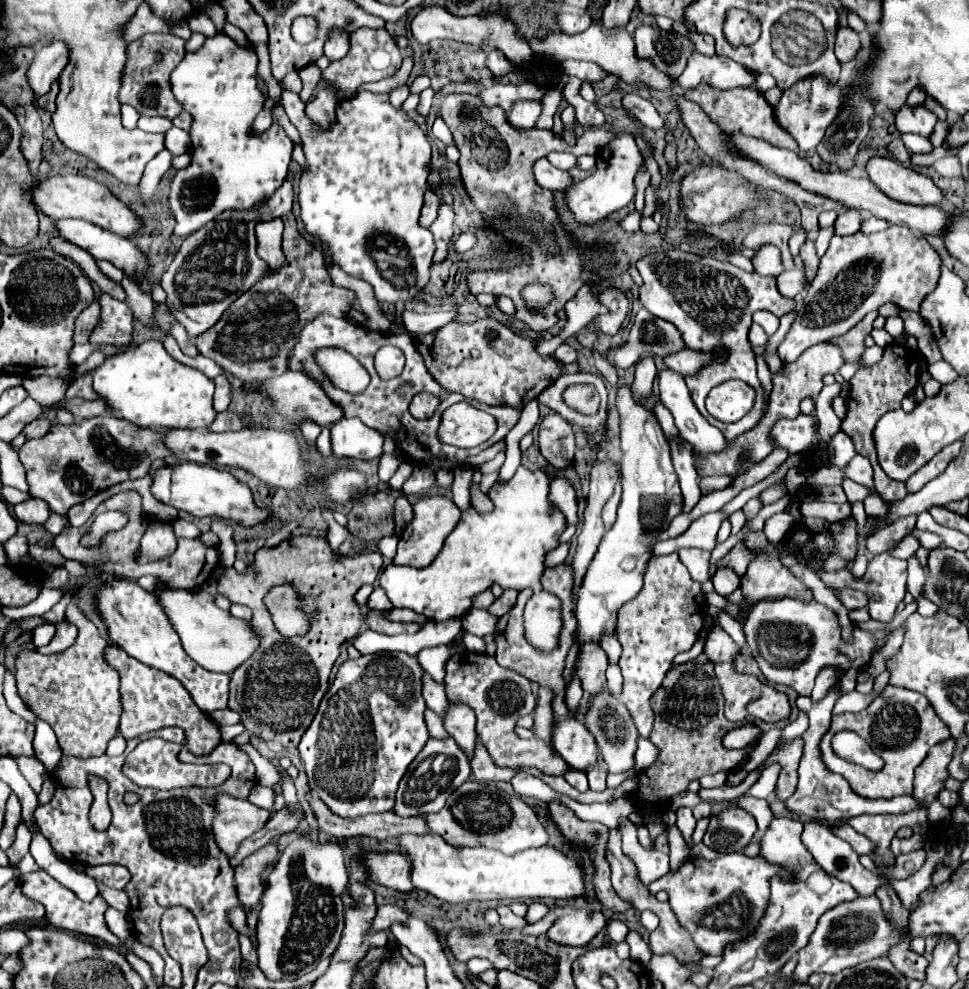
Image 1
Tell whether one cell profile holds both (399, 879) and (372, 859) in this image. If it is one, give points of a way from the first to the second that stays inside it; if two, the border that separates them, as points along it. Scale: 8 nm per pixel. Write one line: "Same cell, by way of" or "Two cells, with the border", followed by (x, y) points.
Same cell, by way of (385, 876)

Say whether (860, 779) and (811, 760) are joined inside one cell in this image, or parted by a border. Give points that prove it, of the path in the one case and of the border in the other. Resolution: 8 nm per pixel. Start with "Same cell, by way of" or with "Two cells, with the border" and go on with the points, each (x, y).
Two cells, with the border (830, 725), (829, 731), (820, 743), (825, 766), (830, 771), (842, 774), (849, 781), (853, 792), (859, 796), (870, 799), (893, 799), (896, 796)

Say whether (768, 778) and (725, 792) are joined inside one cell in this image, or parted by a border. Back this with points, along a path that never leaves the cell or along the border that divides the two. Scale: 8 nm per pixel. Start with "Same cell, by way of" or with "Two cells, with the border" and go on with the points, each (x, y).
Two cells, with the border (743, 797), (744, 793), (746, 793), (760, 777), (761, 772), (763, 772), (764, 770), (764, 765)

